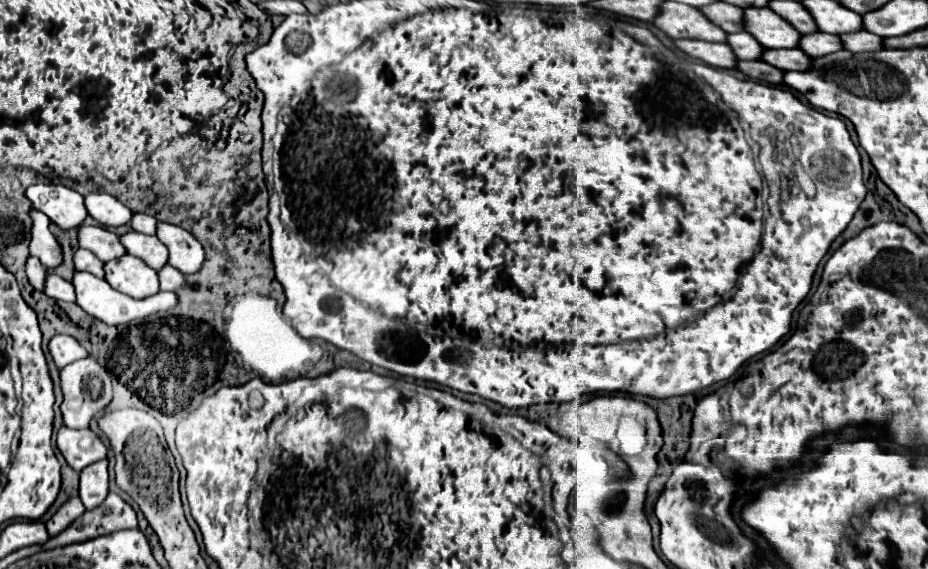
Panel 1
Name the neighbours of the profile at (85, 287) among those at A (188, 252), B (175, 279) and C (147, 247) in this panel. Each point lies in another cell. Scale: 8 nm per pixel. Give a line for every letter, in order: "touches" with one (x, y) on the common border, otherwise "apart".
A: apart
B: touches (166, 290)
C: apart

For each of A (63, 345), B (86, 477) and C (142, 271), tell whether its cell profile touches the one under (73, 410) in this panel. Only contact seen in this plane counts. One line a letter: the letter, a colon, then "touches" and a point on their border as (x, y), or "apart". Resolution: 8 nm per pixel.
A: touches (73, 361)
B: apart
C: apart

